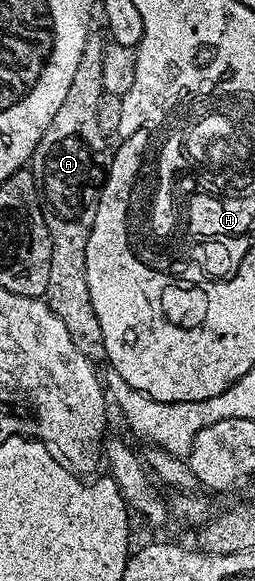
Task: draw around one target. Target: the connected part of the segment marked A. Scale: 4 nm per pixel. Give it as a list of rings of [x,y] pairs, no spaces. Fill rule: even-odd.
[[[90,34],[86,38],[82,59],[78,62],[66,99],[62,101],[62,106],[58,106],[54,118],[50,118],[50,126],[46,126],[46,134],[42,134],[30,161],[52,247],[50,282],[44,296],[50,310],[62,318],[62,326],[66,326],[75,348],[93,362],[108,359],[106,342],[102,342],[102,326],[98,326],[98,314],[94,314],[90,290],[86,286],[86,242],[90,242],[90,230],[94,226],[100,189],[104,187],[106,165],[110,160],[109,141],[99,132],[97,123],[98,98],[105,92],[102,86],[102,58],[106,40],[101,36]]]

